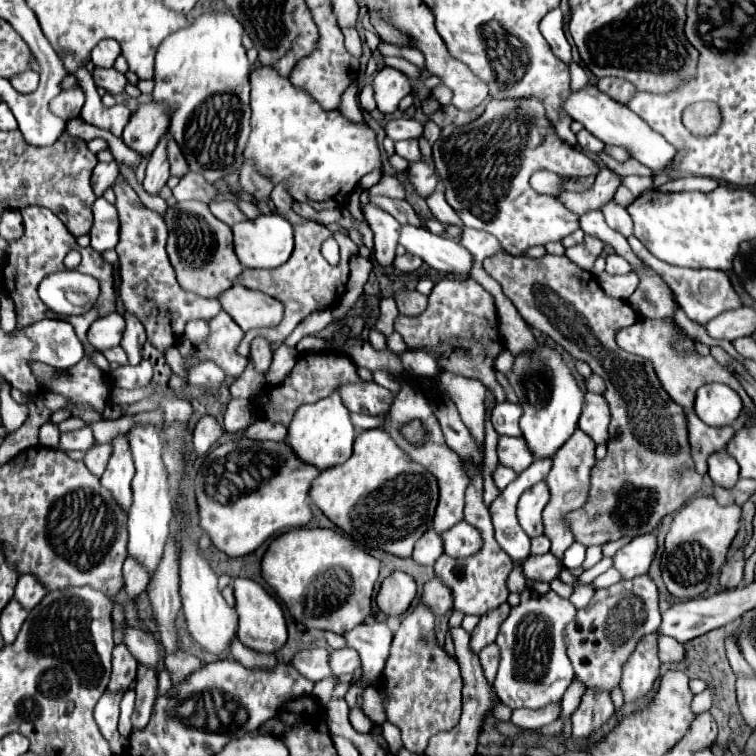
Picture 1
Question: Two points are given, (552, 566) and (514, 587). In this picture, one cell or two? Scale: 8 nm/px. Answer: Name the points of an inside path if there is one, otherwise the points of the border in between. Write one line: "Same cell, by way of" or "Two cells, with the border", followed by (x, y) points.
Two cells, with the border (522, 562), (522, 574), (526, 577), (526, 580), (530, 582)

